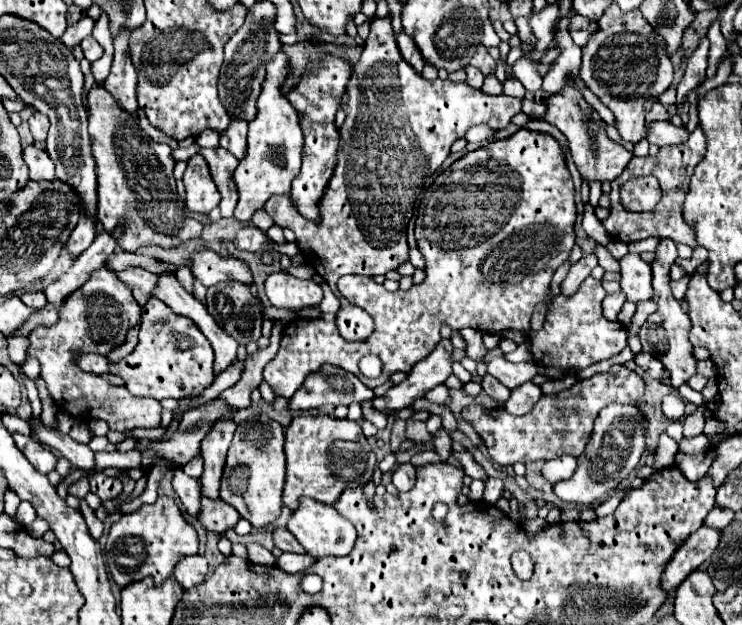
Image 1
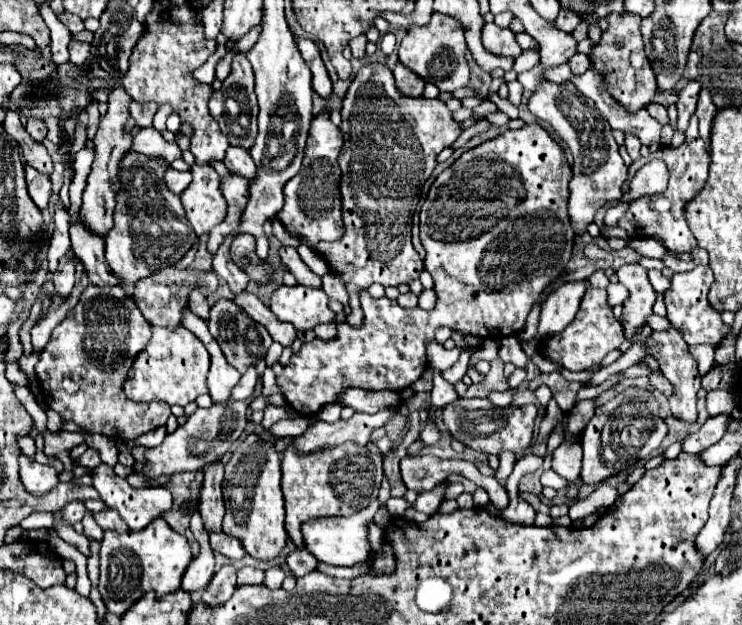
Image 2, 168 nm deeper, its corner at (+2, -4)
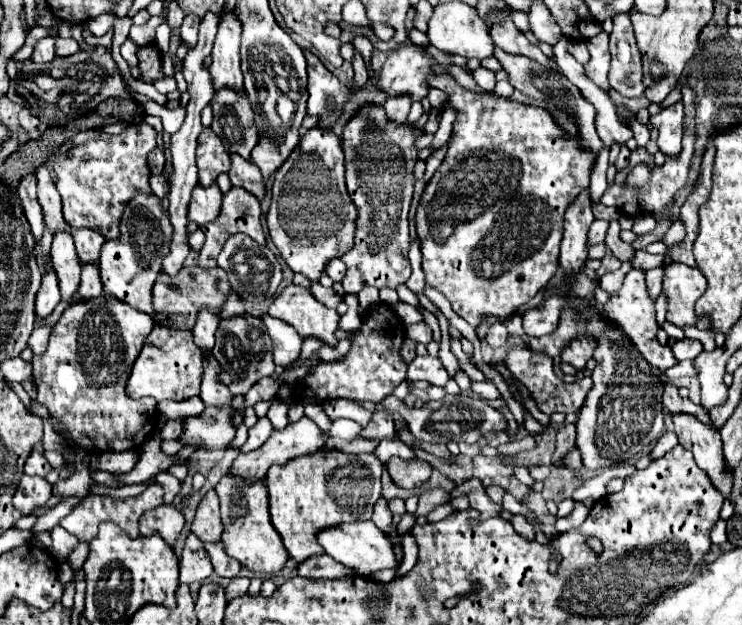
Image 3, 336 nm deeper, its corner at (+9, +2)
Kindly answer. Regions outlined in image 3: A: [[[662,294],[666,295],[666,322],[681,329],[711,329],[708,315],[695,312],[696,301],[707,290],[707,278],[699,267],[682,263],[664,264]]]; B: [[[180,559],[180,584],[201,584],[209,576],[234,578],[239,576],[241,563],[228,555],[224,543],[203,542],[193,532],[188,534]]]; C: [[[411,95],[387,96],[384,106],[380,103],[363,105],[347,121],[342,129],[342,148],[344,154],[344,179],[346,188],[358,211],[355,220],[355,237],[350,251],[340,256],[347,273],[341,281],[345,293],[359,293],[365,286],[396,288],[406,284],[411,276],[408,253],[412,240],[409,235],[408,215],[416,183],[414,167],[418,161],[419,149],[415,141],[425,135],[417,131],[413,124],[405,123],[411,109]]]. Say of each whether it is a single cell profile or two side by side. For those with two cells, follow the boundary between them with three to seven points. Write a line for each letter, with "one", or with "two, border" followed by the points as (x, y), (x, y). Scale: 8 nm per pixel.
A: one
B: two, border (204, 542), (203, 545), (214, 574)
C: two, border (384, 106), (383, 110), (389, 118), (394, 122), (404, 122)

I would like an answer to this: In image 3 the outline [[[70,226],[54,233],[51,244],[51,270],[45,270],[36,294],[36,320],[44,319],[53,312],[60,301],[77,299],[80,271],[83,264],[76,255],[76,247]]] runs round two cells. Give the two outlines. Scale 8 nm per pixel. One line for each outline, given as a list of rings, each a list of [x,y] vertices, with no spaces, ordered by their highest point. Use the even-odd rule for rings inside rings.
[[[70,226],[54,233],[51,244],[51,264],[59,279],[61,299],[64,302],[77,299],[80,284],[80,271],[83,264],[76,255],[76,247],[71,235]]]
[[[54,268],[43,271],[42,281],[36,294],[36,320],[45,320],[45,318],[53,312],[60,301],[62,301],[62,299],[57,273],[55,273]]]

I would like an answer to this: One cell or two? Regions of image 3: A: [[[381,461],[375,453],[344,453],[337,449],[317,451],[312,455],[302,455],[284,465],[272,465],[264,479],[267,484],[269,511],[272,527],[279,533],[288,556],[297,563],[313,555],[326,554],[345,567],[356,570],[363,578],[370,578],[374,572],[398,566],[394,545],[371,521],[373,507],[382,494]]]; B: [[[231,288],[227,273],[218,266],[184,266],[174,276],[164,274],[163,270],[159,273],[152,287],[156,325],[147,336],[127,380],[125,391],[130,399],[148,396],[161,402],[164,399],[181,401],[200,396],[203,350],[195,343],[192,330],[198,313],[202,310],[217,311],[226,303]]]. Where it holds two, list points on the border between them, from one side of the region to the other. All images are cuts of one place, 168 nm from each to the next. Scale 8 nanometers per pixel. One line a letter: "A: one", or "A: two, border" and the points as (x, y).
A: two, border (369, 520), (361, 519), (341, 522), (320, 530), (315, 539), (324, 553)
B: two, border (156, 324), (162, 324), (171, 329), (191, 330)

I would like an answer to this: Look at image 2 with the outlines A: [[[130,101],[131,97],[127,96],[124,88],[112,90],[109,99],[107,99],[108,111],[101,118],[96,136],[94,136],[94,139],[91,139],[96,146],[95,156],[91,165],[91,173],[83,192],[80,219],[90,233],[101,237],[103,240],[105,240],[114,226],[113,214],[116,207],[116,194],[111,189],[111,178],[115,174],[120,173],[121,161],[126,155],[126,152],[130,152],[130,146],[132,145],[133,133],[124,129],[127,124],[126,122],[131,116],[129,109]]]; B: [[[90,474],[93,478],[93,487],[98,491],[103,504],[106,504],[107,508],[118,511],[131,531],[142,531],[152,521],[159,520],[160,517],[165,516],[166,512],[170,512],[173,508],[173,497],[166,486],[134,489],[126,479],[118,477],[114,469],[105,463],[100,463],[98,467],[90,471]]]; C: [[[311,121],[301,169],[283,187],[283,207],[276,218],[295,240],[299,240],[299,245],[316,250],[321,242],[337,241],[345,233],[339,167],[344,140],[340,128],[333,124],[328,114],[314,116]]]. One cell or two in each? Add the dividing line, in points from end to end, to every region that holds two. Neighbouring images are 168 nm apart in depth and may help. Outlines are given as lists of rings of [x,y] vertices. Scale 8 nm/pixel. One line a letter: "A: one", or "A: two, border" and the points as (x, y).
A: one
B: one
C: one

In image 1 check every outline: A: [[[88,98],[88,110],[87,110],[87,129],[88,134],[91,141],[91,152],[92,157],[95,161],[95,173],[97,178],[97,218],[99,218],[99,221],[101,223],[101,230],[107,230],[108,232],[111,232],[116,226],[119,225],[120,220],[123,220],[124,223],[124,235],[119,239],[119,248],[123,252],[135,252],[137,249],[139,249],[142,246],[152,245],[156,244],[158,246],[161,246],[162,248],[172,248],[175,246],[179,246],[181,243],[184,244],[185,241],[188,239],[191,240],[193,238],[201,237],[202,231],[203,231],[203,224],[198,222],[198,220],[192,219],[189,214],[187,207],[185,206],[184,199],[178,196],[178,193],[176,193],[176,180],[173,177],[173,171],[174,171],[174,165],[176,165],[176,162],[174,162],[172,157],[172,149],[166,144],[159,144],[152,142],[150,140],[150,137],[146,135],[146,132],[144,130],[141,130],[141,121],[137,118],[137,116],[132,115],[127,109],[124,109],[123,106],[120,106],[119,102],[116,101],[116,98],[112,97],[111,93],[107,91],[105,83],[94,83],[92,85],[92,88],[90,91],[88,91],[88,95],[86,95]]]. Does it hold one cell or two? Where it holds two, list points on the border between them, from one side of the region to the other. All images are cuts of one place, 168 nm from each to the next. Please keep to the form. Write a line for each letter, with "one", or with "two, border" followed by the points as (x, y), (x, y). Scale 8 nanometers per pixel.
A: one

